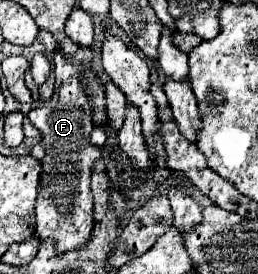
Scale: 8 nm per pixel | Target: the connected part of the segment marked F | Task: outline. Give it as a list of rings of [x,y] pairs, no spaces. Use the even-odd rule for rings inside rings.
[[[78,48],[76,54],[66,56],[62,50],[54,52],[54,76],[56,88],[50,100],[28,114],[30,122],[42,134],[42,146],[46,156],[42,160],[42,176],[36,198],[36,234],[40,240],[52,238],[56,252],[64,254],[80,250],[88,244],[94,228],[94,204],[90,194],[90,174],[94,164],[102,158],[102,148],[90,144],[90,132],[94,128],[90,96],[82,88],[80,76],[94,58],[92,48]]]

